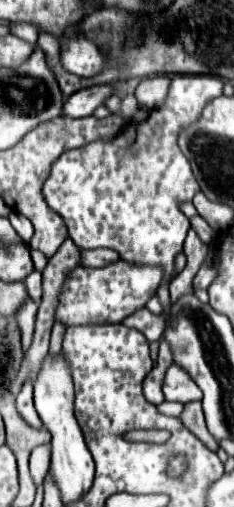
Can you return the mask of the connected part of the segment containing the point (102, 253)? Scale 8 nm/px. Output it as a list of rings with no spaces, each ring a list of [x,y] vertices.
[[[96,248],[96,250],[82,250],[82,262],[90,268],[102,268],[112,262],[118,262],[120,254],[110,248]]]

